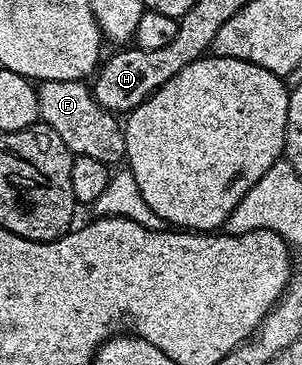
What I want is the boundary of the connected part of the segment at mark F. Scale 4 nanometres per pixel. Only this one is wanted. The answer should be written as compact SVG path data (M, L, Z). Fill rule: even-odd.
M41 80L36 93L40 120L58 133L58 138L66 142L73 156L94 158L109 166L116 166L119 160L121 163L125 159L126 142L121 121L101 108L96 95L84 80Z

